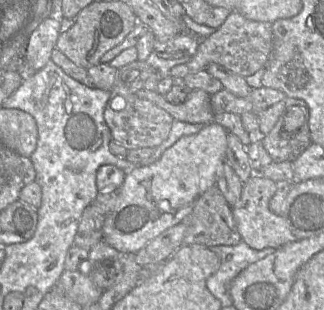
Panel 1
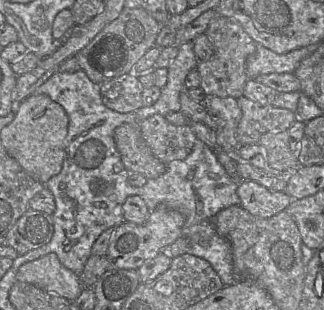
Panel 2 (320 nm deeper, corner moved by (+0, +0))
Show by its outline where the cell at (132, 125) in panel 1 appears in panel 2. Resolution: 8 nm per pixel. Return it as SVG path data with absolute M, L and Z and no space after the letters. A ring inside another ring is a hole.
M160 114L147 117L139 126L151 153L164 164L185 159L196 138L189 124L173 125Z

